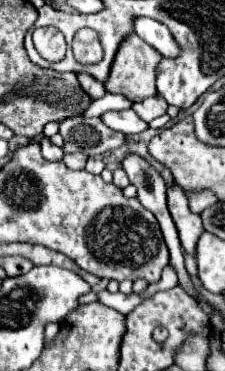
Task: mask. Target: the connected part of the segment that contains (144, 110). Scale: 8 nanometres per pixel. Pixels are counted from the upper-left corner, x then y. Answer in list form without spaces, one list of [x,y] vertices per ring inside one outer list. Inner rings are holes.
[[[158,93],[152,95],[152,97],[148,97],[148,99],[144,99],[142,102],[132,105],[132,109],[146,123],[150,123],[152,119],[164,115],[166,113],[166,107],[168,107],[168,103]]]

